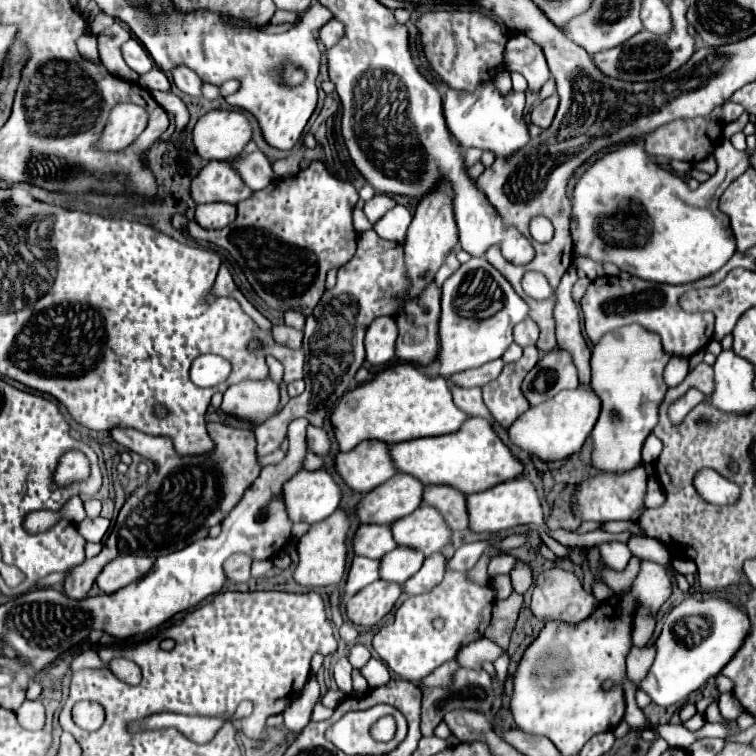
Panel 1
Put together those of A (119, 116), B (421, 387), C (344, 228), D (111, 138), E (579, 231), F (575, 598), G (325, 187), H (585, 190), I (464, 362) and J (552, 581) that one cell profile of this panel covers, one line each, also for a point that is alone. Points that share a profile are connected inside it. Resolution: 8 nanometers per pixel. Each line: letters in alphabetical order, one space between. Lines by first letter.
A D
B
C G
E H
F J
I

